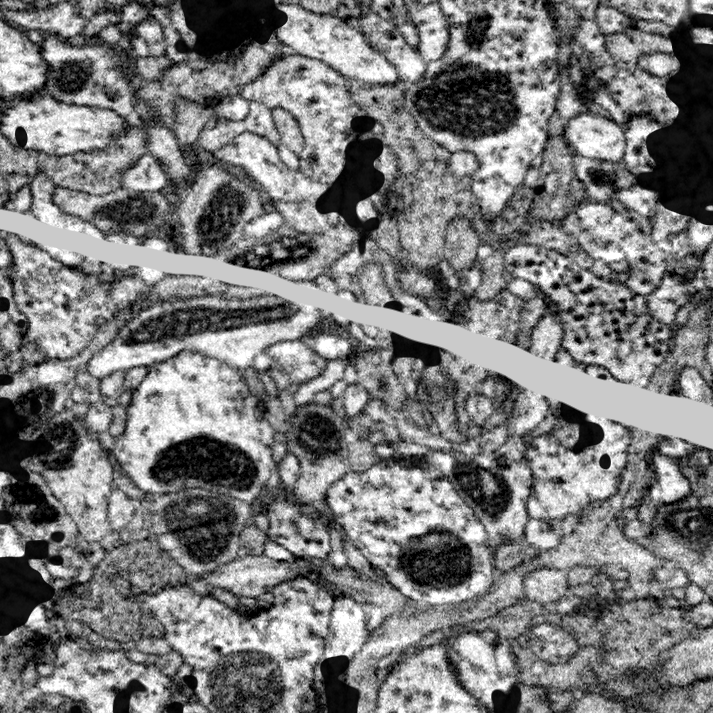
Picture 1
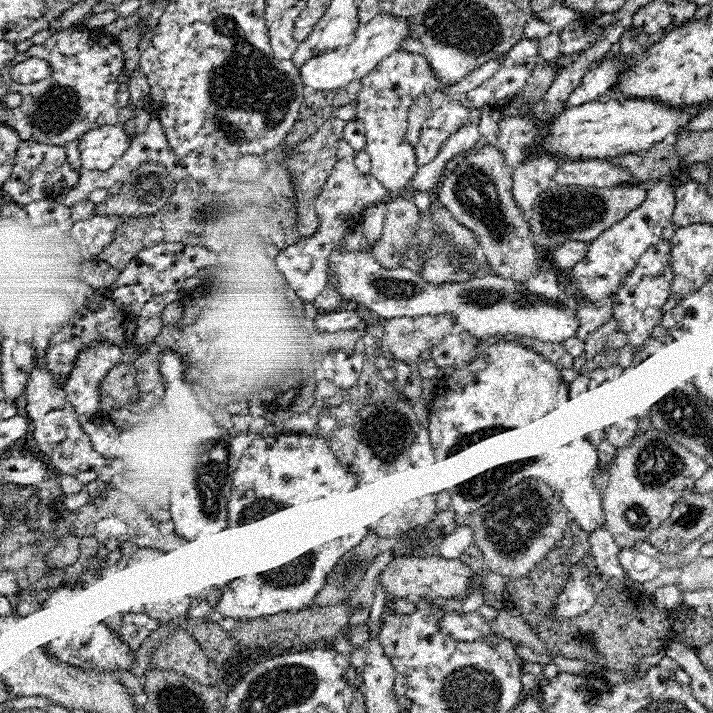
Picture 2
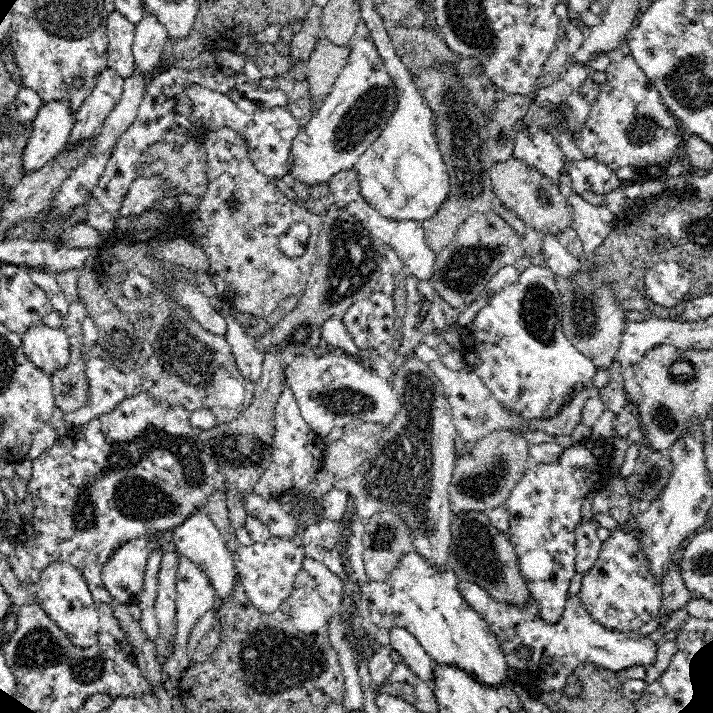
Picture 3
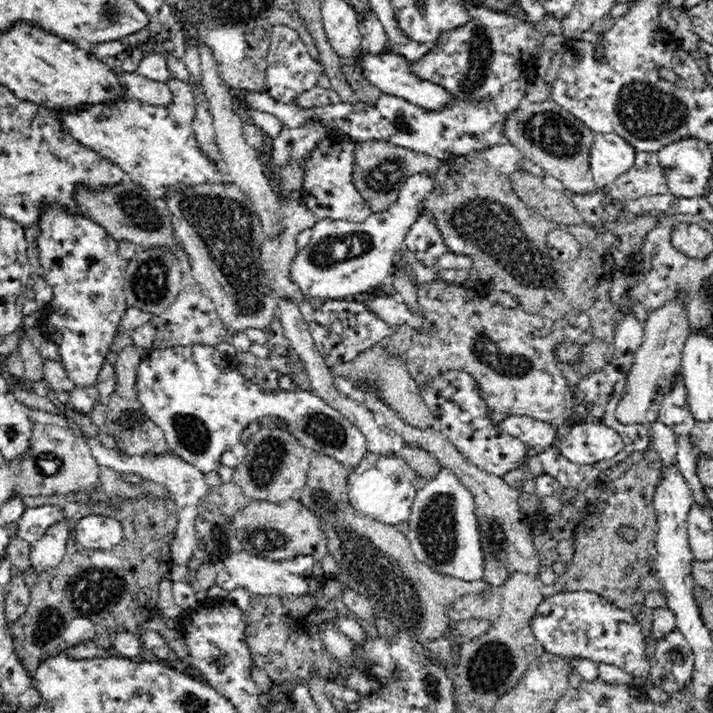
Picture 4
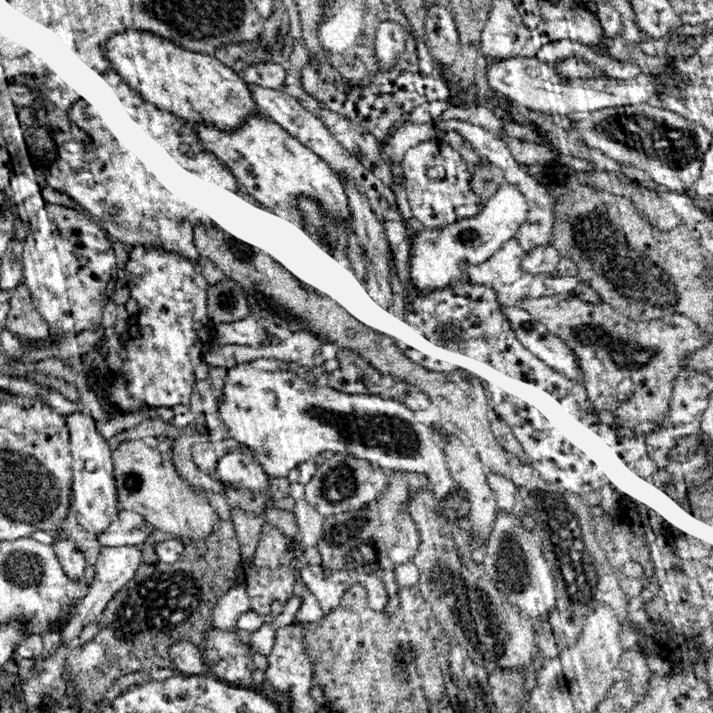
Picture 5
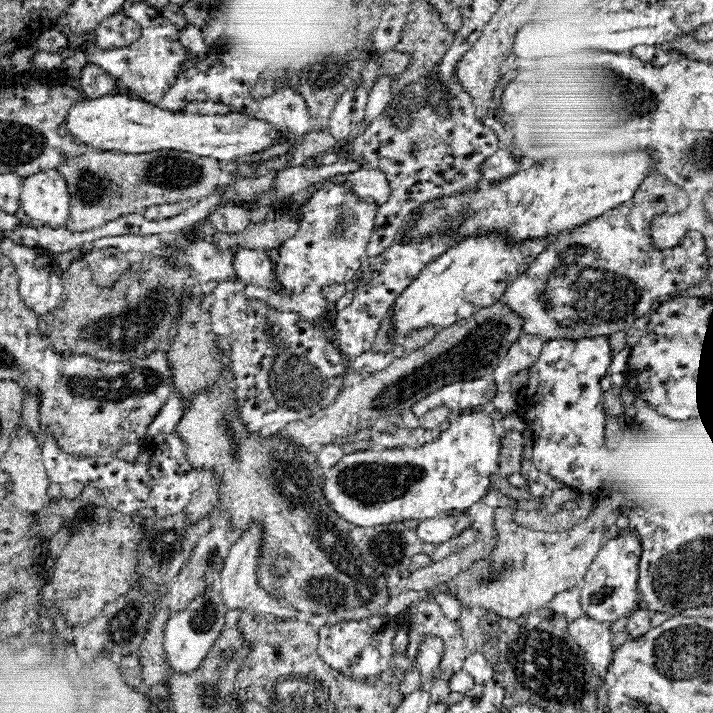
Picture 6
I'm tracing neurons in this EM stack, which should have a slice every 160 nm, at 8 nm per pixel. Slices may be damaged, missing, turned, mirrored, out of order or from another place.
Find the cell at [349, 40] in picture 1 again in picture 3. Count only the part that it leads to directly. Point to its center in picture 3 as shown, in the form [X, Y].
[196, 538]

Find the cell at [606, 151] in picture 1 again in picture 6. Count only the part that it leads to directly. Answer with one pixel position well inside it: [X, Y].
[42, 196]

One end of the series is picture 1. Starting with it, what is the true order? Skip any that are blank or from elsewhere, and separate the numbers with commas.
1, 2, 3, 4, 5, 6

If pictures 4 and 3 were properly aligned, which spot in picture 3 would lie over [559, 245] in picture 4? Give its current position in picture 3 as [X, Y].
[128, 287]

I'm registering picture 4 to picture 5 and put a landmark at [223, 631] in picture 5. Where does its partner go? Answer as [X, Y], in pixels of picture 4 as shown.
[154, 614]

